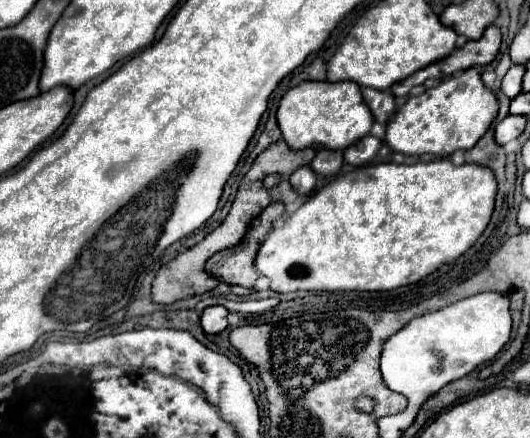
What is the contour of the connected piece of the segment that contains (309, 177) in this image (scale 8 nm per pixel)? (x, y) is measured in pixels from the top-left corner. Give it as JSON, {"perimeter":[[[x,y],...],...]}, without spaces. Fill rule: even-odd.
{"perimeter":[[[302,166],[290,176],[290,184],[298,194],[308,196],[316,186],[316,174],[310,170],[310,166]]]}

